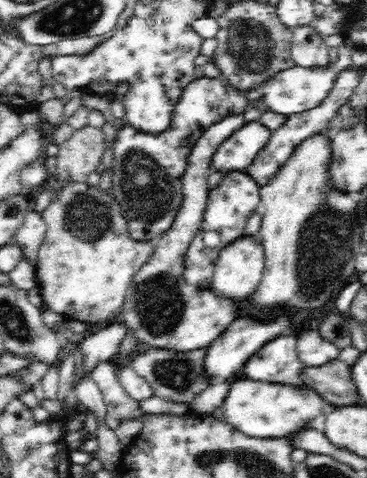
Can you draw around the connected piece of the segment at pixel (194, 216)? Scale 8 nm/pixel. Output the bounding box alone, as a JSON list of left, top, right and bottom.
[118,112,249,352]

